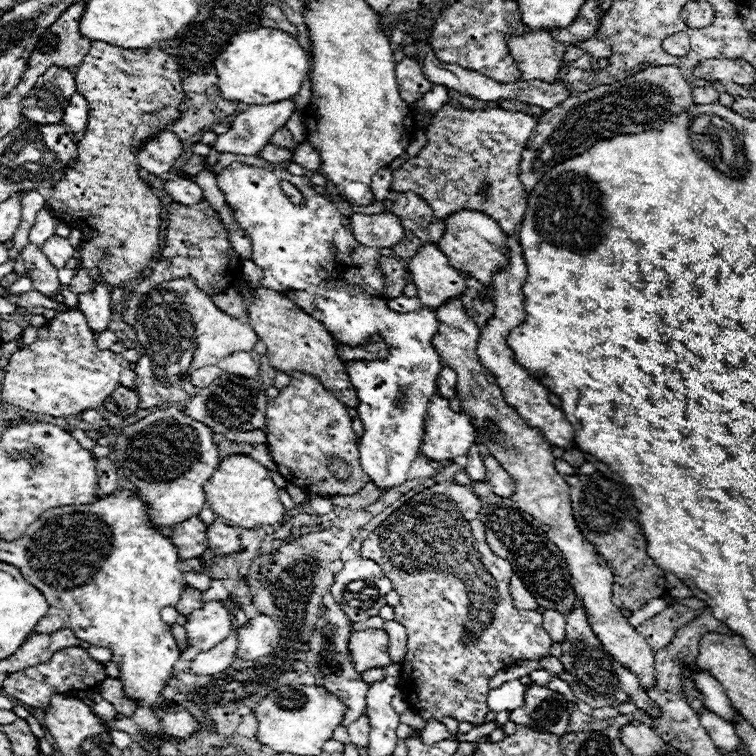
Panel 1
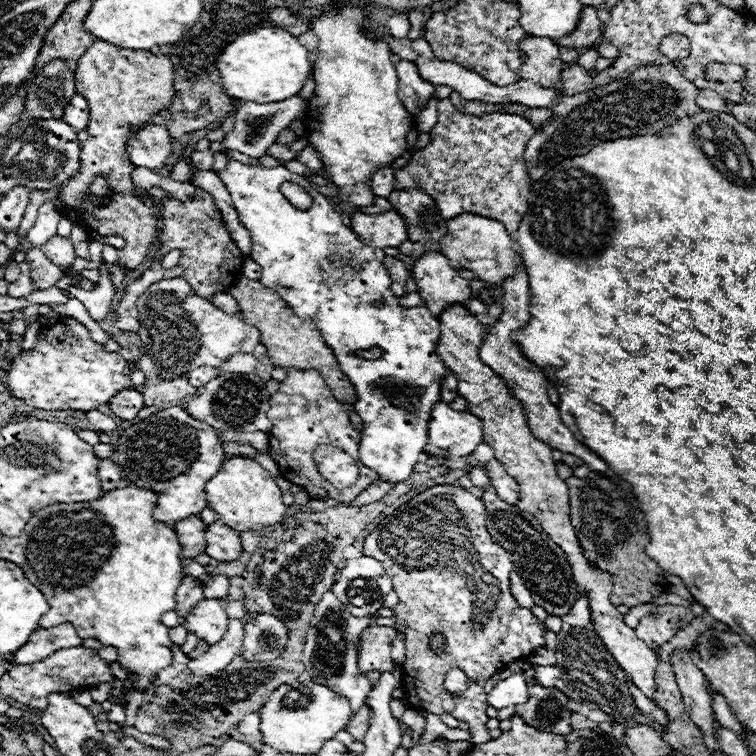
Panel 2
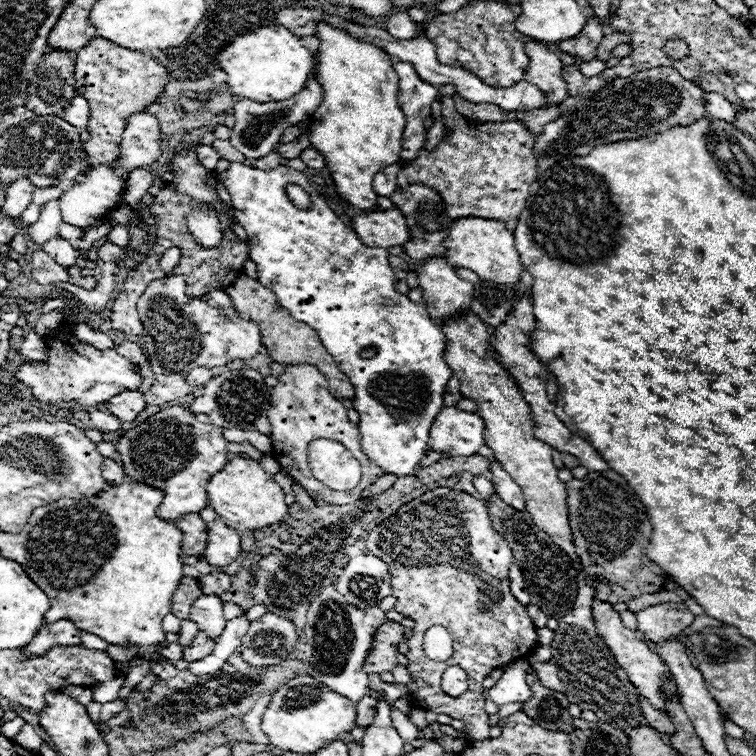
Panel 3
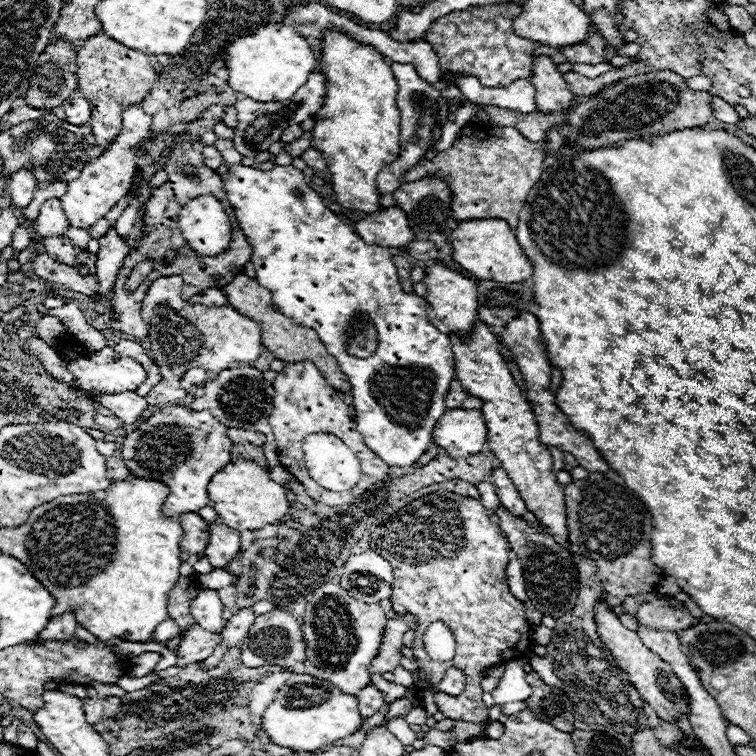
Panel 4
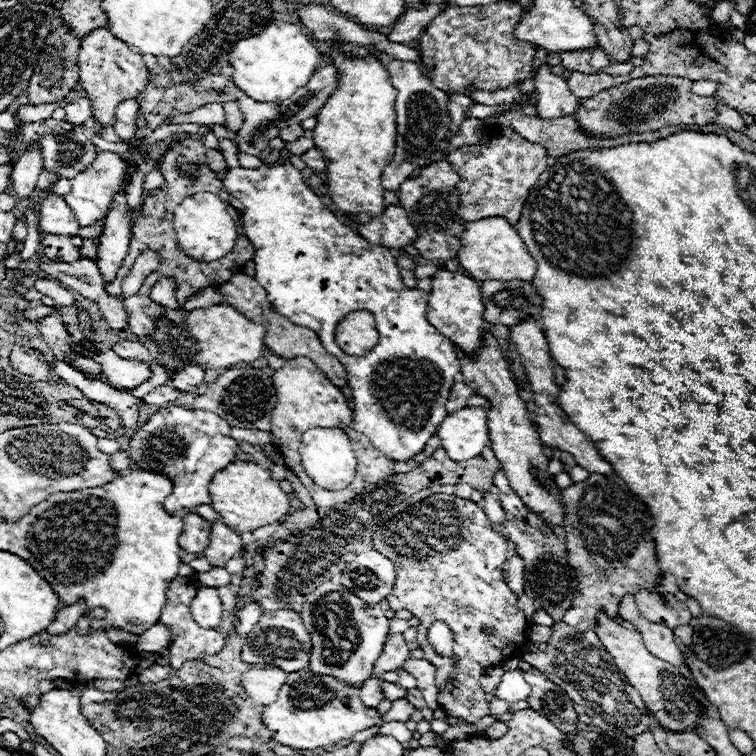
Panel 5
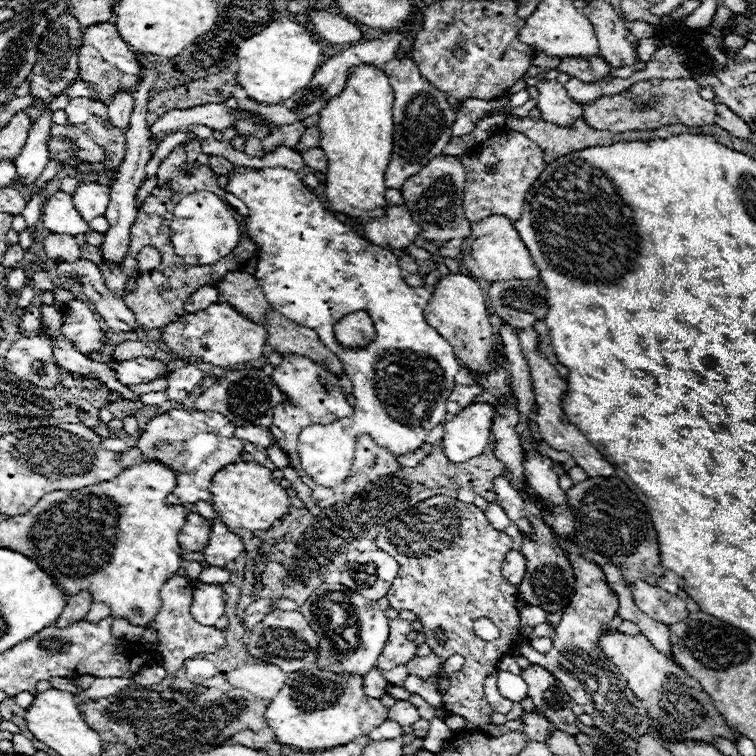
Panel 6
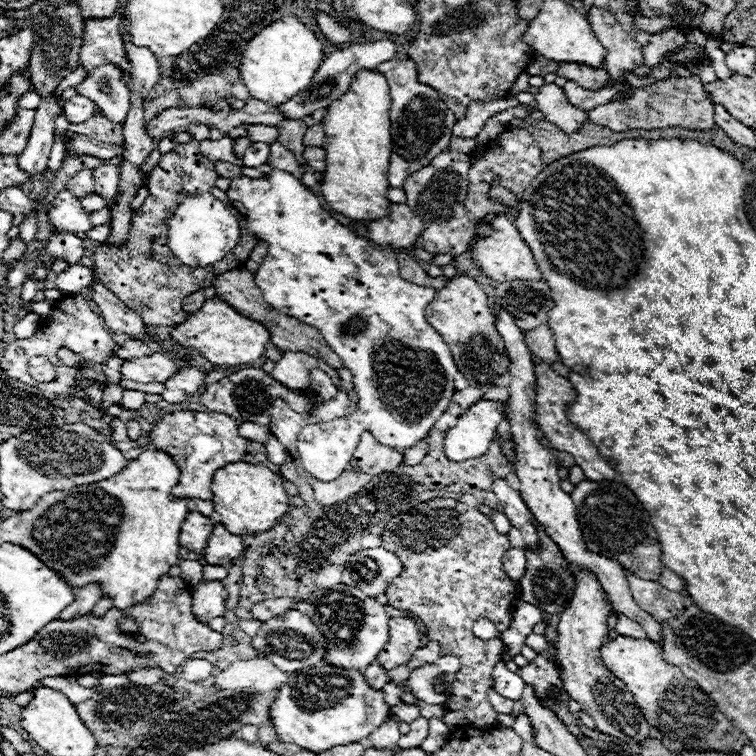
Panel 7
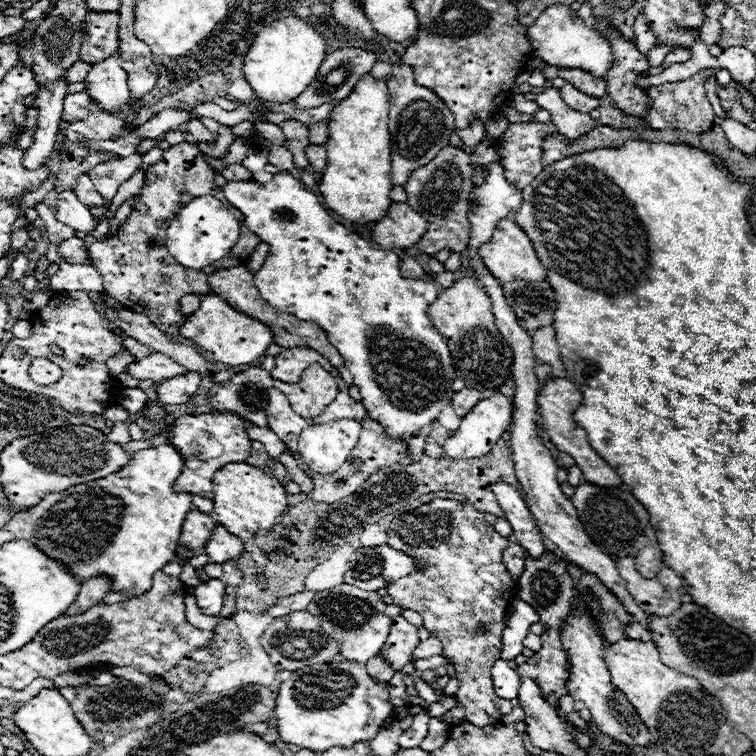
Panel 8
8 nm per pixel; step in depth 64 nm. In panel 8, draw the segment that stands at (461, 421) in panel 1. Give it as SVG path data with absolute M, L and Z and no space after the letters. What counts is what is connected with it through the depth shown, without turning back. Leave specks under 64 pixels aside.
M494 394L490 398L484 398L482 402L478 402L478 406L474 406L474 410L470 410L470 414L466 414L460 422L460 428L446 440L444 450L448 456L452 458L480 458L486 456L494 444L498 444L498 440L502 438L502 434L508 432L510 424L512 424L512 398L510 396L502 396L502 394Z

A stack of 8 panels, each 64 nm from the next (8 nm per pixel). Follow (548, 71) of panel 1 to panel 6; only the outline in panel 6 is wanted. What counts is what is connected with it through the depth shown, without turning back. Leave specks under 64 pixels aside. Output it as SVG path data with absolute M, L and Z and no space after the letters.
M556 80L538 82L538 104L536 108L542 112L542 120L554 122L558 126L570 126L570 122L576 122L582 118L582 106L576 104L568 94L564 84L558 84Z

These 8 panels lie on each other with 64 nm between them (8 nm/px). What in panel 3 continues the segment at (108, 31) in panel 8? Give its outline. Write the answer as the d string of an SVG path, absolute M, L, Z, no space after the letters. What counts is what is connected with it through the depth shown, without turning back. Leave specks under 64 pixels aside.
M92 38L76 54L76 92L90 102L90 122L88 132L90 140L84 144L84 150L90 156L90 166L110 164L118 156L118 146L126 118L132 112L142 112L150 102L158 98L168 82L168 70L156 62L148 52L126 50L106 42L104 38Z

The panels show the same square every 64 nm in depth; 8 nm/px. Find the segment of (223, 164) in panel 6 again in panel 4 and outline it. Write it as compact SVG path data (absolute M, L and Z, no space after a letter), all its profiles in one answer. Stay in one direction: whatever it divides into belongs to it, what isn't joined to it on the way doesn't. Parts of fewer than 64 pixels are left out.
M206 146L206 148L202 150L202 158L204 158L206 166L210 166L212 170L216 170L216 168L220 168L220 166L224 164L220 152L218 152L214 146Z

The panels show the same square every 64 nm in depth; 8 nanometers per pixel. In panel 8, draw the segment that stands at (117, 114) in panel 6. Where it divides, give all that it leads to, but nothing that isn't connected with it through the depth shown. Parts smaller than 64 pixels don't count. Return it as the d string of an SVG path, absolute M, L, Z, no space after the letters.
M110 56L94 64L86 82L88 82L86 92L90 94L90 98L96 100L108 112L120 112L118 108L122 108L130 100L128 74L120 66L118 56Z

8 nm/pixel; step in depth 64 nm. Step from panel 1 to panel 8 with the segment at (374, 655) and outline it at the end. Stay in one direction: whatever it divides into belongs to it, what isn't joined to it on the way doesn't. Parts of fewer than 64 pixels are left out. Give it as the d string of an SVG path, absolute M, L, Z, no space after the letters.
M394 616L388 640L382 646L380 656L388 664L392 664L396 670L402 670L408 662L412 662L412 652L418 644L420 644L418 628L414 624L410 624L406 618Z

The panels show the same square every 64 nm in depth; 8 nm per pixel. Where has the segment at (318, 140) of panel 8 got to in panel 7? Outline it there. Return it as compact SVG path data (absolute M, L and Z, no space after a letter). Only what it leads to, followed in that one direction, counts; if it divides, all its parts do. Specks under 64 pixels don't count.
M314 124L314 126L308 126L308 132L304 136L304 144L306 146L322 146L324 144L324 128L322 124Z

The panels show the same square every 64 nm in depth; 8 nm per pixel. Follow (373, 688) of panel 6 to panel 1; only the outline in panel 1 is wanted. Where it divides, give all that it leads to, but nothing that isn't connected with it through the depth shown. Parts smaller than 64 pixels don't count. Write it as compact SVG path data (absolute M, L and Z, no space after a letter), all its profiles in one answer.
M364 714L362 718L358 718L358 722L352 722L350 726L346 726L352 742L356 746L368 746L368 732L370 732L370 724L368 724L368 716Z

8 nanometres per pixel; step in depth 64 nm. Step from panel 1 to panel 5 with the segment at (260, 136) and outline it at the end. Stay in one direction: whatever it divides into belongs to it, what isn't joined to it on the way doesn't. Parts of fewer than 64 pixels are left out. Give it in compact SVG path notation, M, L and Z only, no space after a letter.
M332 64L316 70L306 86L298 88L292 94L292 98L288 98L286 102L280 102L280 104L254 102L248 96L240 98L238 100L238 106L240 106L242 114L244 114L244 126L242 126L242 130L236 132L236 136L238 136L238 150L240 152L246 152L246 154L252 154L252 156L258 156L266 148L266 144L280 134L282 128L292 126L292 124L300 124L302 120L306 120L310 116L316 116L318 110L332 96L332 92L338 88L338 74L340 74L340 70L336 66L332 66Z

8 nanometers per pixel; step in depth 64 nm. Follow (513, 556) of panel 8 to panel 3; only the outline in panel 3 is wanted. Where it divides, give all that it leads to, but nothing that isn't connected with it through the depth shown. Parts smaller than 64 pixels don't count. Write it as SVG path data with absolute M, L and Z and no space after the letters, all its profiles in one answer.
M518 564L510 566L508 578L510 578L510 590L512 590L514 598L518 598L518 602L522 602L526 606L530 602L530 596L526 592L526 584L524 584L524 578L522 578L522 572L520 572Z

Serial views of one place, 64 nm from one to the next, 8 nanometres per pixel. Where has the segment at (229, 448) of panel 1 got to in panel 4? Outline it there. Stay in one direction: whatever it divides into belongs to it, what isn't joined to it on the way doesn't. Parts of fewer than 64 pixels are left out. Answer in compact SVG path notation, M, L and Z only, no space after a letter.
M236 444L234 448L232 448L232 460L238 460L238 458L246 458L246 460L256 460L260 466L268 466L268 462L266 462L266 458L264 458L264 454L262 454L262 448L258 448L258 446L252 446L252 444Z

